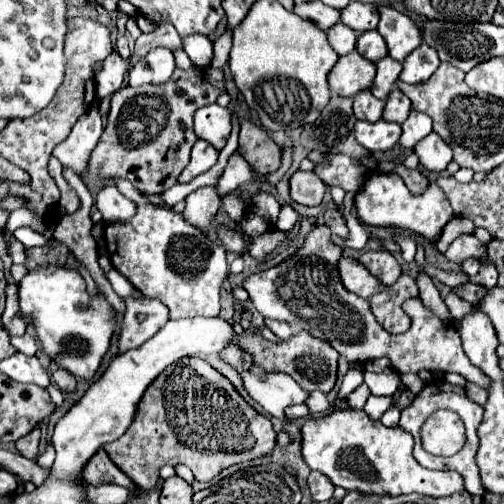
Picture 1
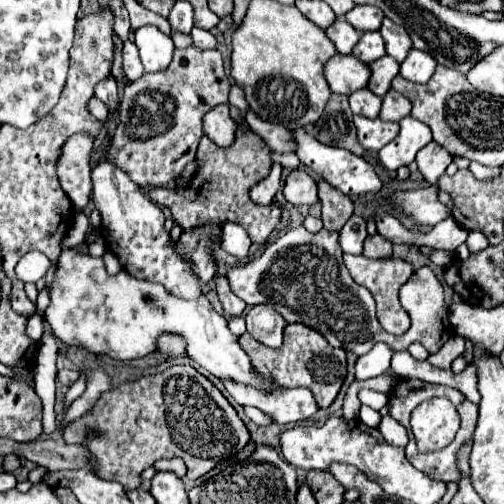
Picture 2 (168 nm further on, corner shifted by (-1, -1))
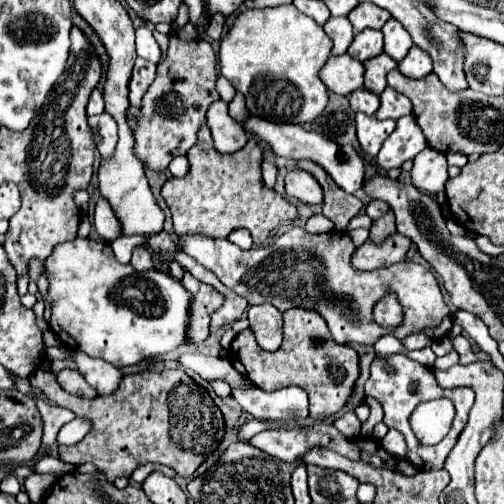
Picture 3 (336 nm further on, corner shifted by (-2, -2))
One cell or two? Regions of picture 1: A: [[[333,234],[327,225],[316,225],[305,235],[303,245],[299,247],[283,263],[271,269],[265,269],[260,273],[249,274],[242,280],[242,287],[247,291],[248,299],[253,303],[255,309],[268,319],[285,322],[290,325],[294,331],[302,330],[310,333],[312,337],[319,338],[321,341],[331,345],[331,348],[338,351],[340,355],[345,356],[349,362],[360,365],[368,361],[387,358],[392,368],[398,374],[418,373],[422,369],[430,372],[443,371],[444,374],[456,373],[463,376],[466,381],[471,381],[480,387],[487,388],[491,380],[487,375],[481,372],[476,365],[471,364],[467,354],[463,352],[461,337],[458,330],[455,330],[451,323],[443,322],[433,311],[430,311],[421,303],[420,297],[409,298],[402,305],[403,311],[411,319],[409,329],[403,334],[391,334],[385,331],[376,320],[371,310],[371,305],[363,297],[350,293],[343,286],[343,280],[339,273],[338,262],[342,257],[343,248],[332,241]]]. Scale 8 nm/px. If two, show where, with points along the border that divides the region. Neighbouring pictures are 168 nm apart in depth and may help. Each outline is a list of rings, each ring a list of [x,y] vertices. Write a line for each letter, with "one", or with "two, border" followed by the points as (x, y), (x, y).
A: one

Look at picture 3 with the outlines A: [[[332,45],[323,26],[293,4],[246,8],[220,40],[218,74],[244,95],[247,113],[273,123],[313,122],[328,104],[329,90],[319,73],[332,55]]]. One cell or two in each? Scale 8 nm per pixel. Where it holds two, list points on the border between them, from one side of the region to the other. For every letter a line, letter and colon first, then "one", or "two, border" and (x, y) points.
A: one

